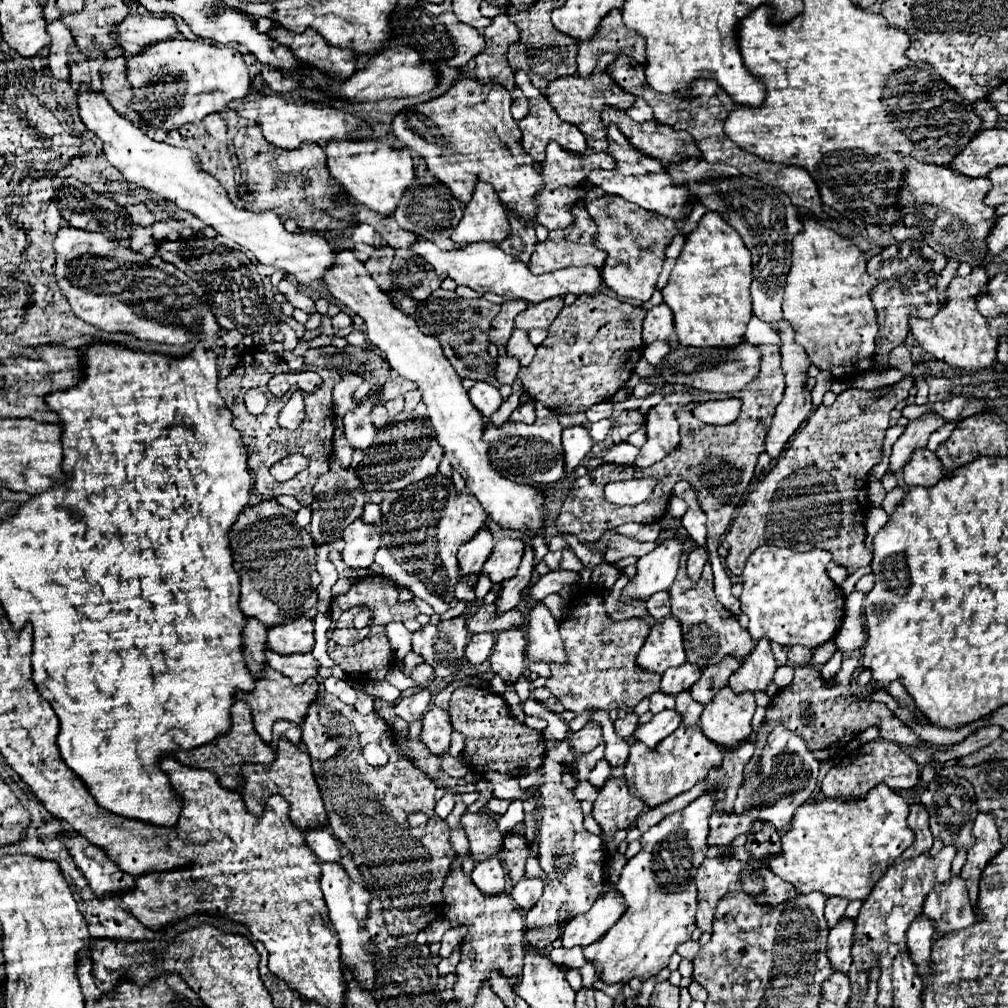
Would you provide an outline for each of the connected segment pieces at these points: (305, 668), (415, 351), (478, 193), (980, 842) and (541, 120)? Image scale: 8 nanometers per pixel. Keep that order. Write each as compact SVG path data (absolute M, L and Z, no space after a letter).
M267 651L267 661L269 661L269 667L287 675L297 685L305 683L309 677L317 677L317 669L321 667L319 661L315 661L311 653L303 653L303 655L295 653L295 655L285 657L285 655Z
M337 251L337 257L331 269L325 273L323 281L329 293L339 303L343 303L347 309L365 319L369 341L377 345L377 349L389 361L391 369L419 385L419 391L423 393L423 403L429 409L429 419L437 431L435 439L443 445L445 457L451 461L453 469L461 473L469 493L477 497L489 517L503 529L541 535L547 527L547 509L543 493L533 485L505 479L499 471L493 469L489 459L489 443L483 441L485 419L481 417L481 413L477 413L477 409L473 409L467 391L461 387L461 377L455 373L449 359L445 357L439 339L421 333L415 319L407 317L391 305L389 297L379 291L365 265L355 259L353 251Z
M477 185L473 201L465 205L463 219L459 221L453 241L477 243L489 241L499 245L511 233L509 217L491 185Z
M989 813L977 815L975 825L973 825L973 837L975 837L975 845L967 851L967 861L963 865L961 877L965 879L965 885L967 885L967 891L971 897L971 905L973 905L973 909L977 909L981 873L987 867L987 863L1001 851L997 825L995 825L993 817L989 817Z
M515 73L515 83L517 87L525 93L525 97L529 99L529 115L525 119L519 121L519 129L523 133L523 149L537 161L537 163L543 163L545 161L545 147L549 145L549 141L555 141L561 145L561 149L565 151L571 151L571 153L577 153L577 155L585 155L587 153L587 143L585 143L585 137L583 133L571 125L571 123L565 123L559 119L559 115L555 113L555 109L549 105L547 97L537 89L533 87L533 83L529 81L529 77L525 73Z

